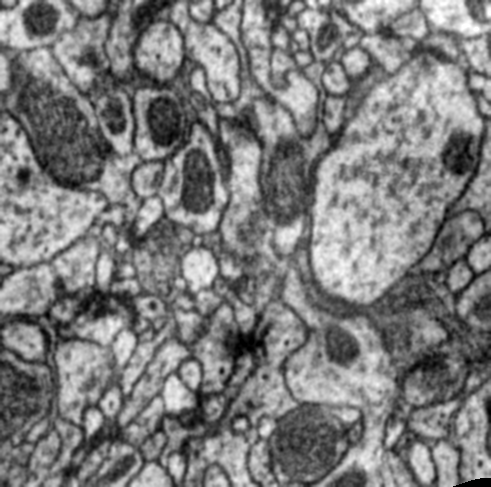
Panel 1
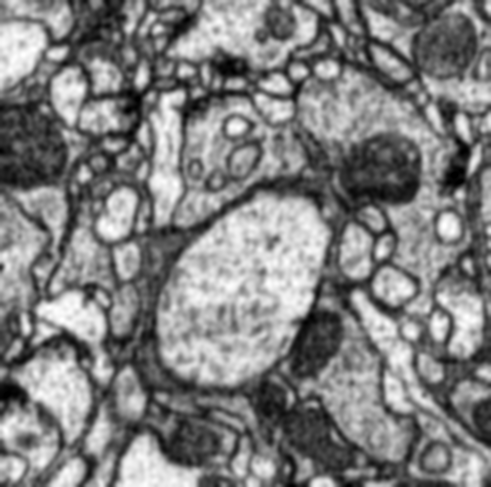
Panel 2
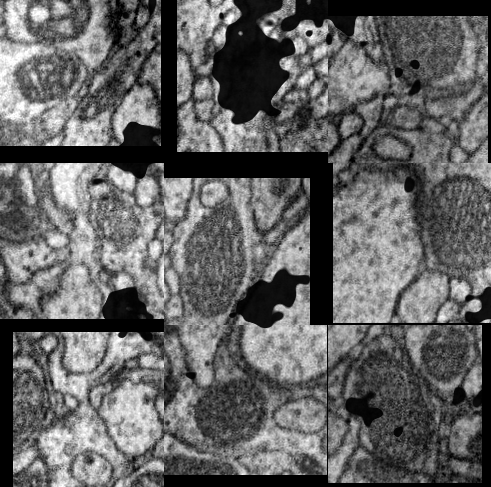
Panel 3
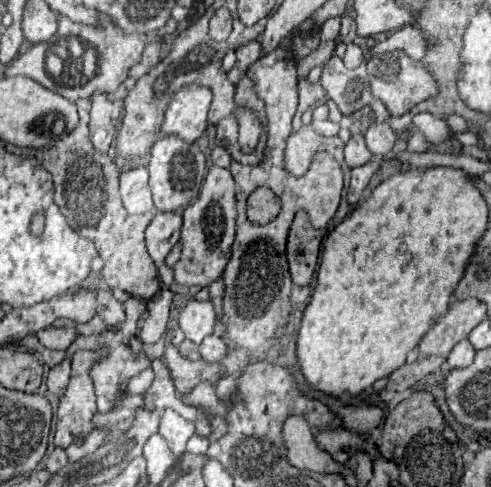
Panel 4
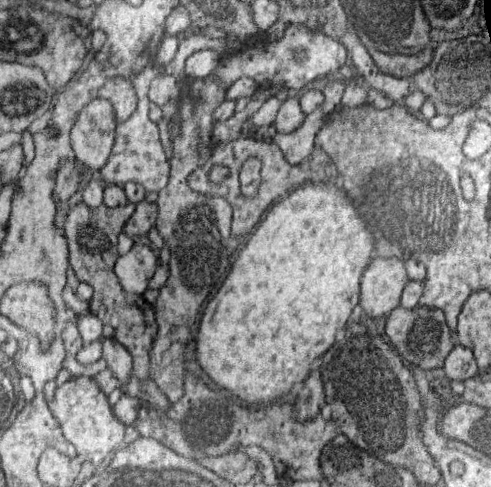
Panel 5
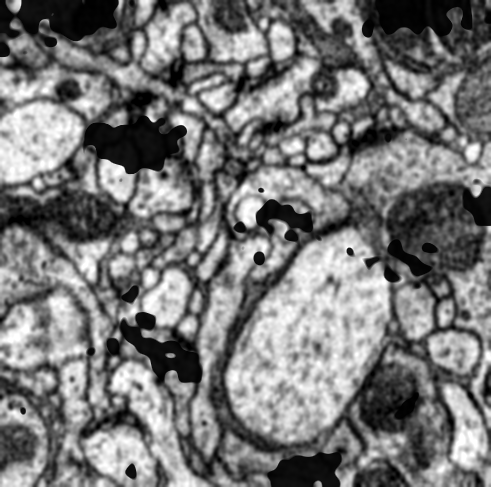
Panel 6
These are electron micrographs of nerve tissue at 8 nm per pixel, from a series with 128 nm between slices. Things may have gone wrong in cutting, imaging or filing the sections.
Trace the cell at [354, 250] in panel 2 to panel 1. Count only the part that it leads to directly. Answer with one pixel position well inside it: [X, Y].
[457, 234]

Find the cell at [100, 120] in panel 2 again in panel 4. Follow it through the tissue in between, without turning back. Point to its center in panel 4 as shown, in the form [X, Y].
[210, 226]

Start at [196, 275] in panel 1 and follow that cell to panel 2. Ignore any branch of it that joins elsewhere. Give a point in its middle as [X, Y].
[115, 224]

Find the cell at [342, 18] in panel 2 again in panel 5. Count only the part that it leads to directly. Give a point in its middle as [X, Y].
[400, 66]

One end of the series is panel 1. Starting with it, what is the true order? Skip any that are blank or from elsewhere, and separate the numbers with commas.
1, 4, 3, 5, 6, 2

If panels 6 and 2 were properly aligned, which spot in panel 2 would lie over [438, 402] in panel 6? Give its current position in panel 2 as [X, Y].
[377, 346]

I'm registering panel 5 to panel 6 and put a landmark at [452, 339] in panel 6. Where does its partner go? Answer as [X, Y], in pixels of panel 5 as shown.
[415, 314]

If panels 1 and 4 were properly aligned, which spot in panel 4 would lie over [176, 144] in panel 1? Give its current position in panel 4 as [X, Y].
[194, 200]

